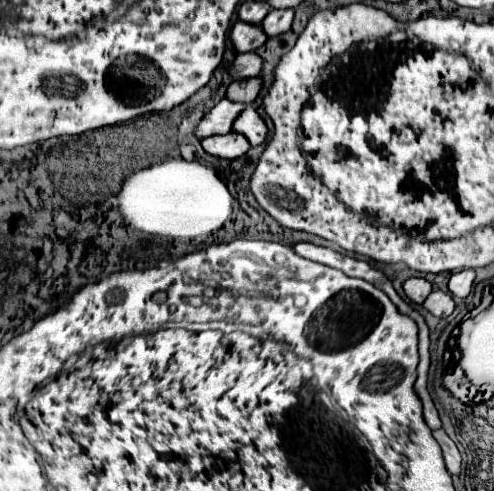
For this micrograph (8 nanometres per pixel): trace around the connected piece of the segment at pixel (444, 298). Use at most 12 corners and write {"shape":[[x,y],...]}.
{"shape":[[433,289],[423,307],[435,317],[449,317],[455,309],[449,293]]}

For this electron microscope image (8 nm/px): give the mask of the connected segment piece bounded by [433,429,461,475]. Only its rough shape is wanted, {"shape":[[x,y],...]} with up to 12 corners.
{"shape":[[443,429],[433,437],[443,449],[449,473],[459,475],[461,453]]}

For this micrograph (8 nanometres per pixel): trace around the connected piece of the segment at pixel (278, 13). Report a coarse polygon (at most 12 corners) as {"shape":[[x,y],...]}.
{"shape":[[271,9],[261,27],[267,37],[291,29],[295,9]]}

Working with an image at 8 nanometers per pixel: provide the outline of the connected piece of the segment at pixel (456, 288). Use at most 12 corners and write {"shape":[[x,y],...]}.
{"shape":[[457,271],[449,277],[449,293],[467,297],[473,289],[475,271]]}

